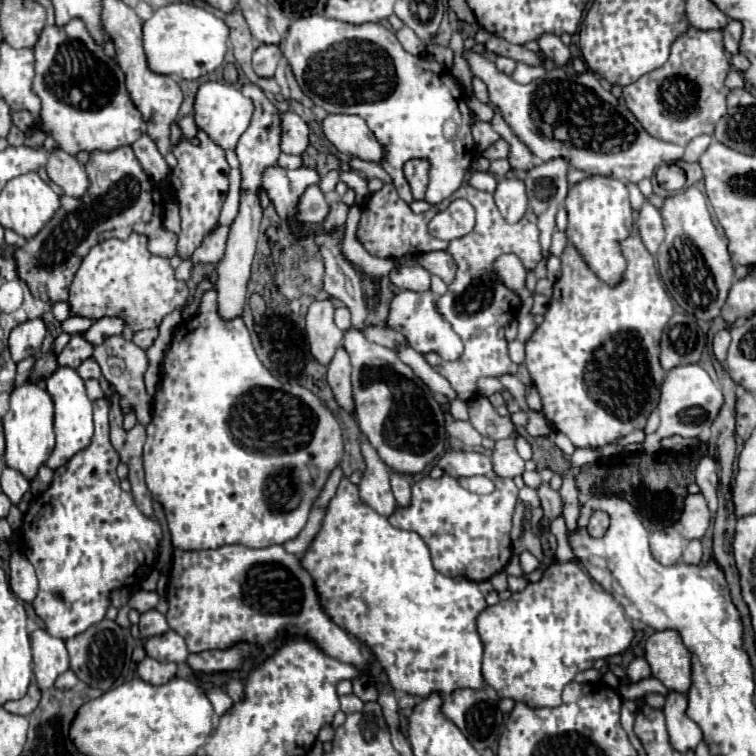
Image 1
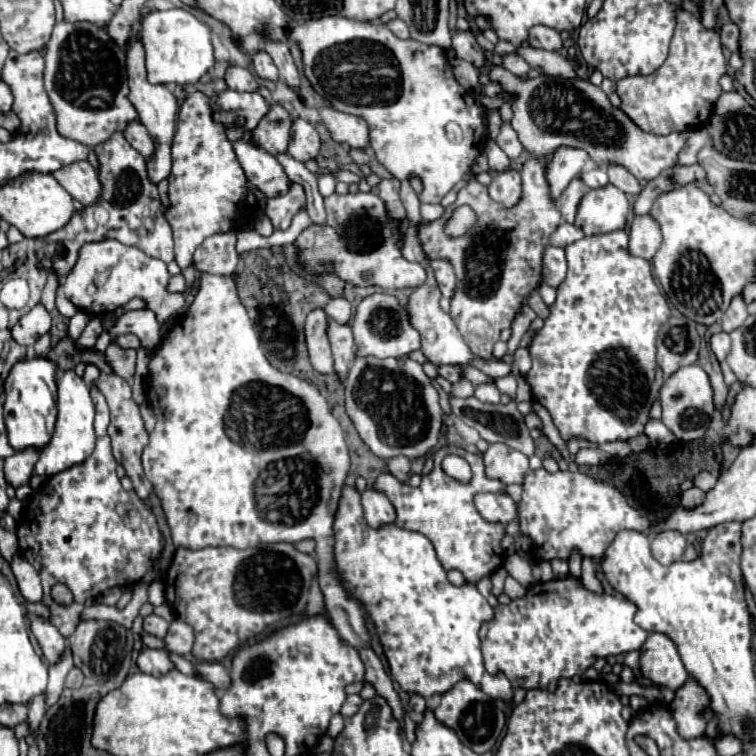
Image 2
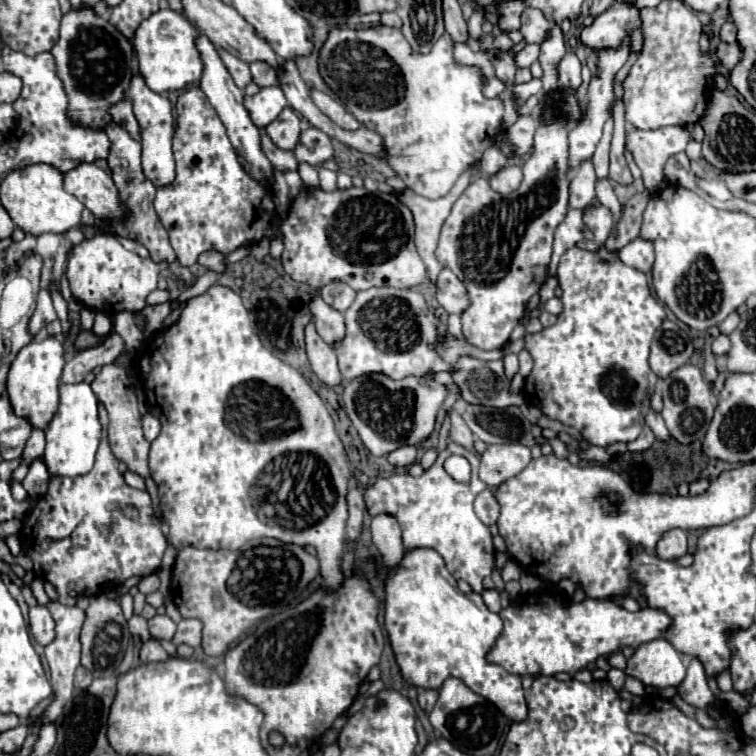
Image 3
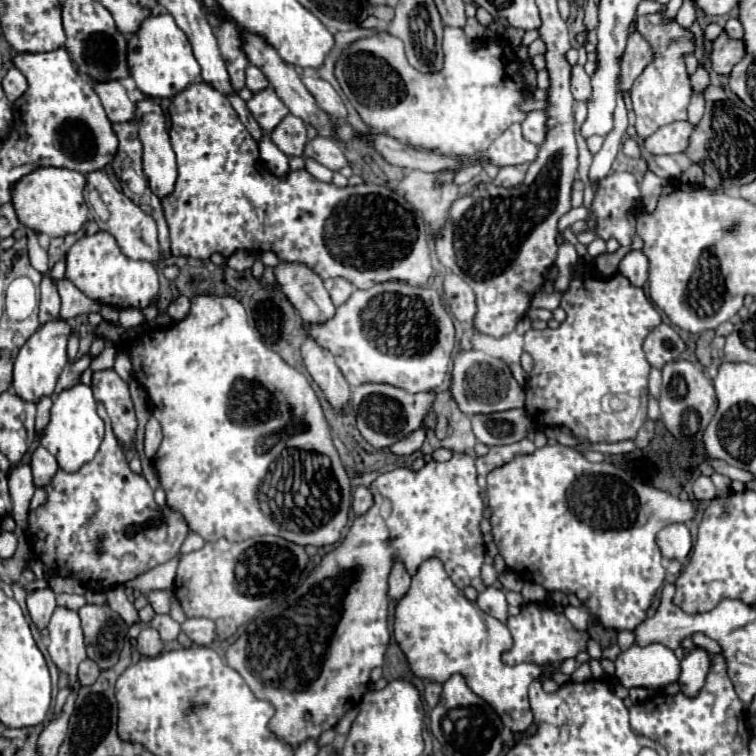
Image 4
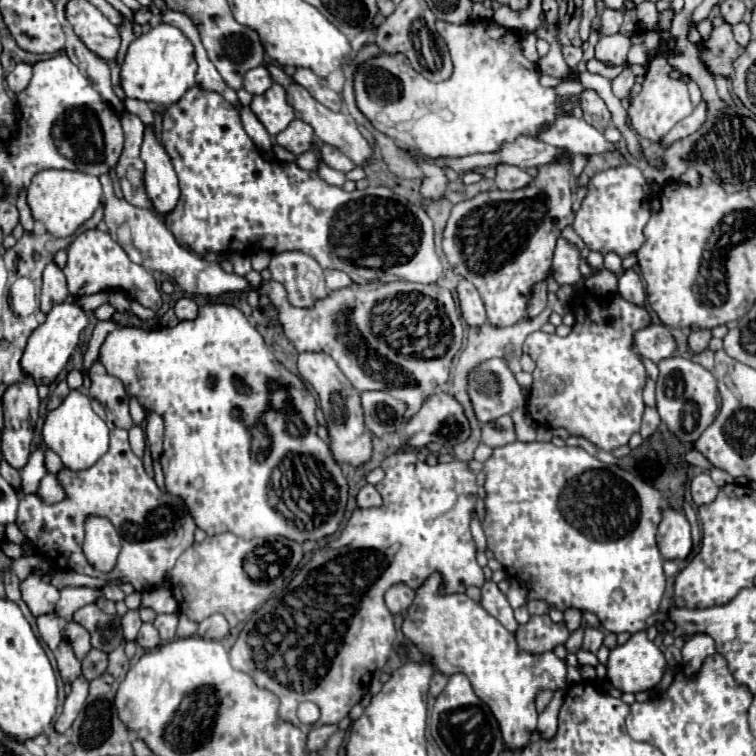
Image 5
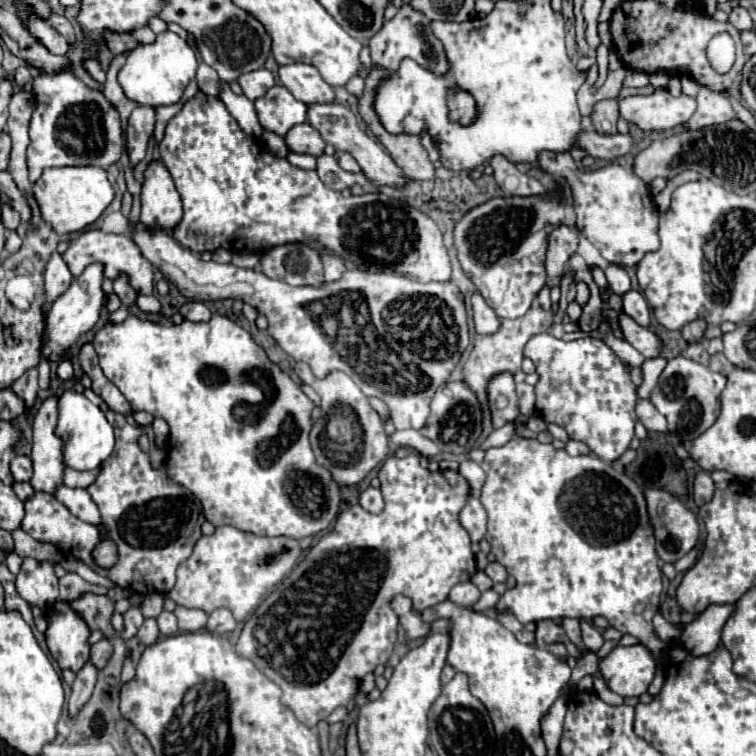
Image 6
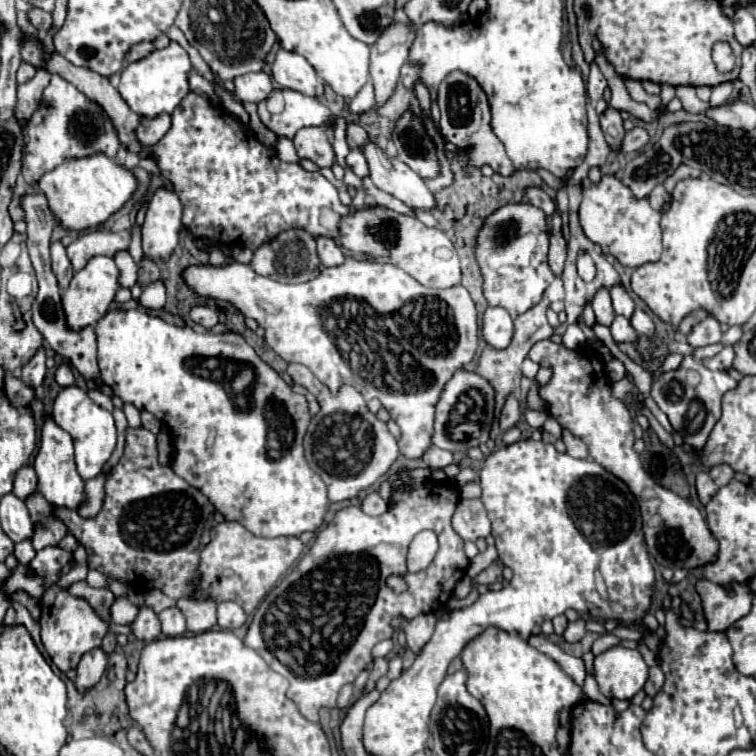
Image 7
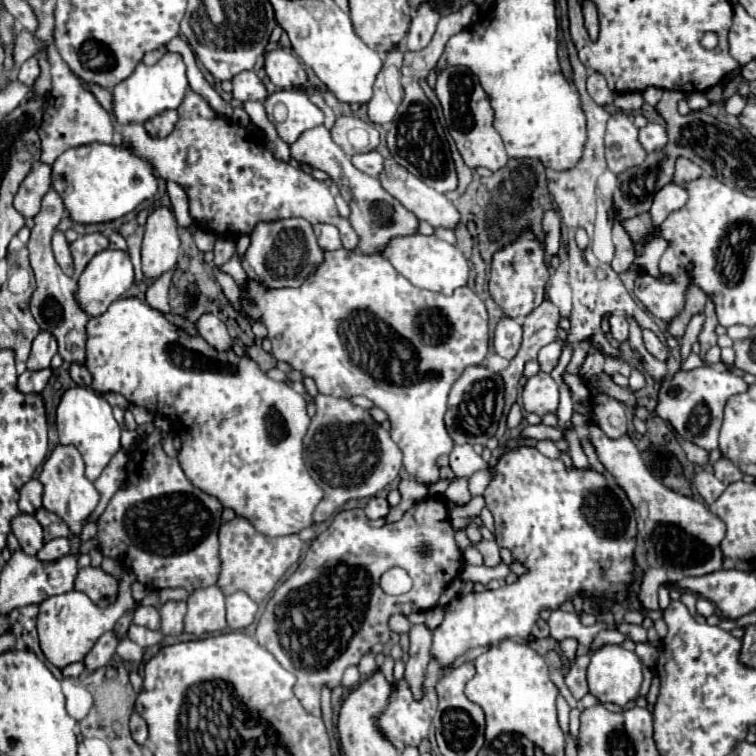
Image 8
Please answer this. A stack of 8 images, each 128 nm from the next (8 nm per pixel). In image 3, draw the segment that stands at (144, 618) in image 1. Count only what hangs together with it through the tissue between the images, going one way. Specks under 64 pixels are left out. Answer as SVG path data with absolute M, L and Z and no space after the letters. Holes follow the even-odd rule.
M156 614L154 618L150 618L148 620L148 628L150 628L150 634L154 638L162 638L162 640L172 640L174 632L176 632L176 624L164 614L162 616Z

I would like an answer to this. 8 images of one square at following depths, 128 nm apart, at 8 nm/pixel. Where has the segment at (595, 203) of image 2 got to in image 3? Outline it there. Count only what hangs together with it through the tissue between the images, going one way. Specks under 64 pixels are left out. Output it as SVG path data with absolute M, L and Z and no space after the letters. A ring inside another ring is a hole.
M598 204L598 206L590 206L584 210L584 224L590 228L590 232L594 234L594 238L590 240L590 244L604 244L606 238L610 236L610 230L614 226L614 216L612 212Z

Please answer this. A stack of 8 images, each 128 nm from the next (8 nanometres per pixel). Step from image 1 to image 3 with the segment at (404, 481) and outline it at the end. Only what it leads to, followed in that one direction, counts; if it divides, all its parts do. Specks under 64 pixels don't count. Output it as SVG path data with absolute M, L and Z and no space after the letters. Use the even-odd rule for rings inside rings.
M404 446L388 454L388 462L396 468L406 468L416 460L416 446Z

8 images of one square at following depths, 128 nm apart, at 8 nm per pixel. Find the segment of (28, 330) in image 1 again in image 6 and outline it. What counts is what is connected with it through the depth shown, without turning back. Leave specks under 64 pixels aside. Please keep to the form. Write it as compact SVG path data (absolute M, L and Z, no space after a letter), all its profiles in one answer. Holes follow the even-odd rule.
M54 252L50 256L50 260L46 262L46 270L44 270L46 304L52 304L60 294L64 294L68 290L70 282L72 282L72 274L70 274L66 262L62 260L62 256L58 252Z

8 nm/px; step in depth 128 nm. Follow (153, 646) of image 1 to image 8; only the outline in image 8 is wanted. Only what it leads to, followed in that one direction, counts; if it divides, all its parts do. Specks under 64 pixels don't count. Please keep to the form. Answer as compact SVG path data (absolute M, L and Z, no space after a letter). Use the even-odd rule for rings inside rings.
M236 592L226 598L226 622L230 630L246 628L254 622L258 604L252 602L244 592Z

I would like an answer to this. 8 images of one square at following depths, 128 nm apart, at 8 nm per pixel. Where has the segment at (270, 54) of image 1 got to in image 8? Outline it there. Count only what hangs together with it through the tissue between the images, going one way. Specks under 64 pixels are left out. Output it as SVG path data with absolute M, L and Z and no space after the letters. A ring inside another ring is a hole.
M246 70L246 72L240 72L234 80L232 80L234 88L232 88L232 94L236 100L240 102L246 102L246 100L264 100L268 96L266 92L266 86L264 82L258 78L256 72L252 70Z

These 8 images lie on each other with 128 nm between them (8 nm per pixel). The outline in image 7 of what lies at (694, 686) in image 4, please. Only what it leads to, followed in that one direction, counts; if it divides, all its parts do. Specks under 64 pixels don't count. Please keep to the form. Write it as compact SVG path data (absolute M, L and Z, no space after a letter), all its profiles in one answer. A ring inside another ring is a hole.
M698 580L696 590L704 604L704 618L708 632L724 632L730 624L746 616L752 608L752 590L748 584L732 584L734 596L730 596L722 586L708 580Z

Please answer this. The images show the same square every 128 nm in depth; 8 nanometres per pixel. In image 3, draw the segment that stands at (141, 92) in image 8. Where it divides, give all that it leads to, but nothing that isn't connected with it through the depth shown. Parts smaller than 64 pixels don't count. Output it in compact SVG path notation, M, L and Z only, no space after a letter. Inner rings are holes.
M158 10L150 18L146 18L136 34L134 34L134 48L138 52L140 74L144 76L146 84L154 92L168 92L168 90L182 90L190 84L196 84L202 76L202 58L196 48L198 30L196 26L176 10Z

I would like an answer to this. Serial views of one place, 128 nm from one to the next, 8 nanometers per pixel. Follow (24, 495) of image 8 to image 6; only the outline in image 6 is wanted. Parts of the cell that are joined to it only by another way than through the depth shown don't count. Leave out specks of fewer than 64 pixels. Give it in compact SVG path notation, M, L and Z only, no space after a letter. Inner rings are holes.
M14 456L10 462L10 470L16 482L28 482L32 478L32 462L28 456Z

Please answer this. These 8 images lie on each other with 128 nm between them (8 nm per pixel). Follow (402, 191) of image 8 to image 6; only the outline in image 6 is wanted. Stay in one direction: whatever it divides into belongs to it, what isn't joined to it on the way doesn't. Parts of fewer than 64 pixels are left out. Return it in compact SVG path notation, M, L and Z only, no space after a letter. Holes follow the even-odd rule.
M308 104L308 120L310 126L314 126L320 136L332 144L336 150L344 150L348 154L354 156L354 160L360 164L362 172L376 184L384 184L384 186L404 186L406 184L406 176L404 172L394 164L394 160L388 156L388 152L374 140L370 138L364 130L360 130L356 116L350 112L350 108L342 106L342 104Z

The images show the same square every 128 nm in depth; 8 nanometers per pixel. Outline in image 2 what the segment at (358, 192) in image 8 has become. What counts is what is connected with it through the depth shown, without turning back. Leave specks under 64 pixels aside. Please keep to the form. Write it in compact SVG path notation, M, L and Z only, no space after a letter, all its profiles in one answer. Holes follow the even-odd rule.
M272 104L266 116L252 130L252 142L262 150L266 150L268 154L278 156L288 148L290 126L292 116L280 104Z

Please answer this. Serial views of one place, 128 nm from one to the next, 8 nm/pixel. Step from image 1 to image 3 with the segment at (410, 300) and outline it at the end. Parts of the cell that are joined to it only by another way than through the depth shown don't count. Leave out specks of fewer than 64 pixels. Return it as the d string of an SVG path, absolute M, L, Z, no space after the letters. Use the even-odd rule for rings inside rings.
M474 168L466 170L458 178L454 188L448 192L448 196L442 196L438 200L428 200L424 196L418 196L412 190L404 190L400 194L400 200L410 208L412 216L414 216L414 224L416 224L416 238L414 238L414 242L416 242L420 258L424 260L424 264L428 268L428 278L430 278L432 284L436 284L436 278L438 278L438 274L442 270L442 264L434 256L436 240L440 236L440 228L442 228L446 216L450 214L452 204L456 202L460 192L464 192L464 188L470 184L474 174L476 174ZM450 332L446 336L438 334L438 340L430 348L436 350L440 354L440 358L448 364L454 364L462 356L470 356L470 358L478 358L478 360L498 360L498 358L502 358L500 350L492 350L492 352L478 350L476 346L468 344L466 340L460 340L456 336L452 336Z

